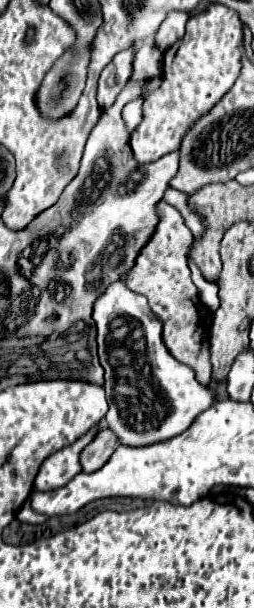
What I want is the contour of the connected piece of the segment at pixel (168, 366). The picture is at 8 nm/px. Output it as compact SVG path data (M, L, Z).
M111 283L99 297L93 307L93 319L97 325L97 343L99 359L105 369L105 393L109 411L105 415L109 429L117 435L121 445L127 447L145 447L161 443L181 435L193 419L211 407L213 393L195 381L191 367L179 363L171 357L161 339L161 323L149 309L149 303L143 295L133 293L125 283Z

